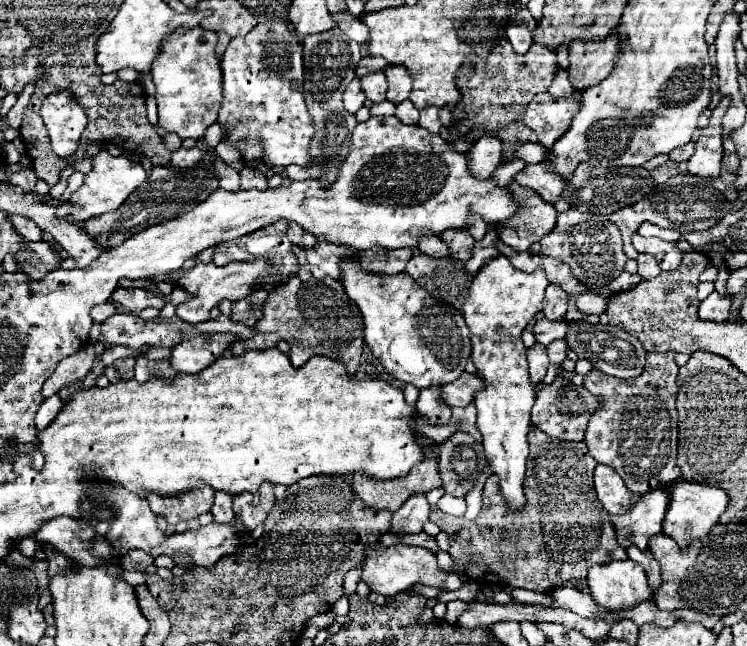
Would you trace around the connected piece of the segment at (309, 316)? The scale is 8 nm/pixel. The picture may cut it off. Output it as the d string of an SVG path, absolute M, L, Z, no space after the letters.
M291 276L287 284L275 286L269 290L269 296L263 306L263 318L255 324L257 332L275 332L281 340L285 340L291 350L289 350L289 360L293 366L303 366L309 358L313 356L327 356L337 362L343 362L347 368L349 376L355 376L359 364L361 364L361 354L363 354L363 318L359 318L359 310L355 302L349 300L345 294L345 288L339 280L333 278L323 278L323 280L301 280L299 276Z

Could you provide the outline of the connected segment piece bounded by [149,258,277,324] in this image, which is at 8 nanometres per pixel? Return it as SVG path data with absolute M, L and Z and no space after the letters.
M259 258L255 262L231 262L227 266L215 266L213 262L209 264L195 264L191 270L187 272L173 272L169 276L149 276L149 280L153 284L159 284L159 282L169 282L173 286L179 286L183 288L185 292L189 292L193 298L191 302L185 302L185 304L179 304L177 306L177 316L189 324L197 324L197 322L205 322L209 320L209 310L219 304L221 300L231 300L231 302L237 302L237 300L243 300L251 294L253 290L253 280L261 280L265 284L269 282L275 282L277 278L275 276L269 276L267 272L267 260Z

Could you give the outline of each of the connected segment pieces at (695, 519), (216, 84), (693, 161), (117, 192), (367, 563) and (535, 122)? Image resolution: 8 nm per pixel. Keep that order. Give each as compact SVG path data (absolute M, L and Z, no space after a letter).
M685 480L671 482L669 496L671 496L671 502L669 502L669 510L665 514L663 532L681 546L685 546L689 540L695 540L699 536L707 536L711 526L715 526L719 522L719 516L725 512L727 504L729 504L729 496L725 494L725 490L721 490L717 486L685 482Z
M201 26L191 30L177 28L175 36L167 36L167 40L163 40L163 48L159 48L159 56L151 66L155 98L159 106L159 126L165 132L175 132L181 140L203 138L205 130L217 120L217 112L223 100L223 74L215 46L215 32L207 32Z
M721 100L713 110L707 128L701 130L699 140L695 142L695 152L687 162L687 170L693 176L701 178L717 178L721 172L723 158L723 140L721 140L721 118L729 108L729 100Z
M101 150L93 156L93 168L91 172L85 174L85 180L83 184L71 194L71 220L75 222L85 222L93 216L101 216L105 212L111 212L111 210L117 210L123 200L139 186L147 180L147 172L143 170L141 164L129 160L127 156L113 156L109 154L107 150Z
M381 542L367 548L365 560L361 564L361 580L369 586L371 592L377 592L383 596L395 596L415 584L447 586L449 591L457 590L463 585L463 580L457 574L446 574L439 570L437 558L431 550L421 546L407 546L407 544L383 546Z
M547 92L535 94L525 108L523 124L537 134L537 142L541 146L551 148L551 142L567 132L573 116L579 112L579 98L581 92L575 92L573 98L567 100L553 100L553 96L549 96Z

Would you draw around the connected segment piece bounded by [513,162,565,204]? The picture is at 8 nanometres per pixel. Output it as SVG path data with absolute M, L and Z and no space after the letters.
M545 162L527 164L521 172L513 176L513 180L523 188L525 186L531 188L539 196L543 196L543 200L547 200L549 204L557 202L565 188L565 180L561 176L555 176L555 172L551 172L551 164L545 164Z

